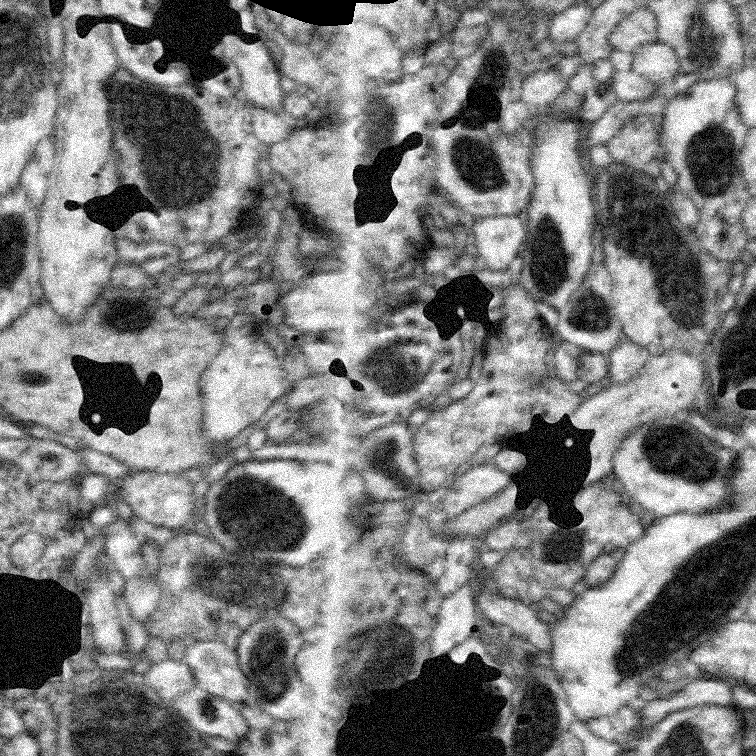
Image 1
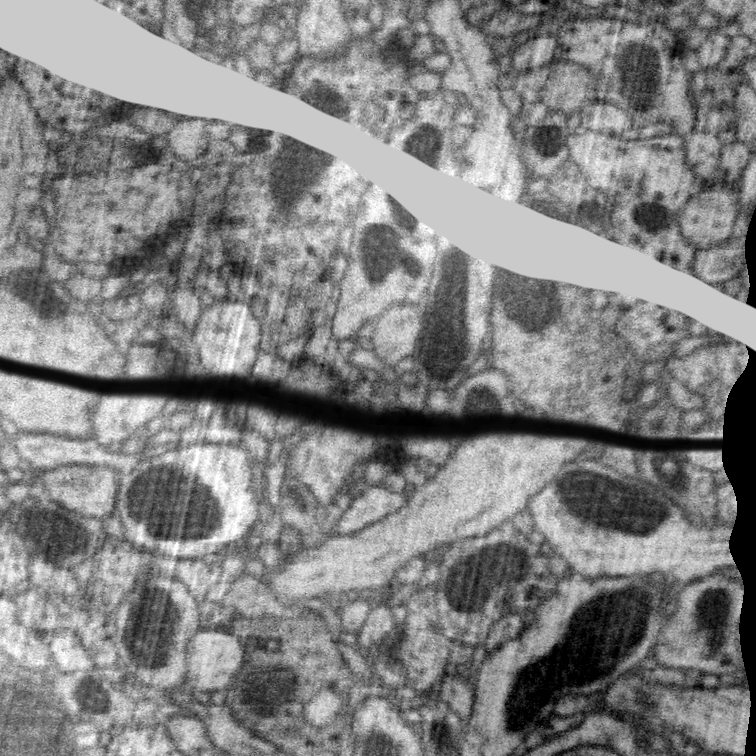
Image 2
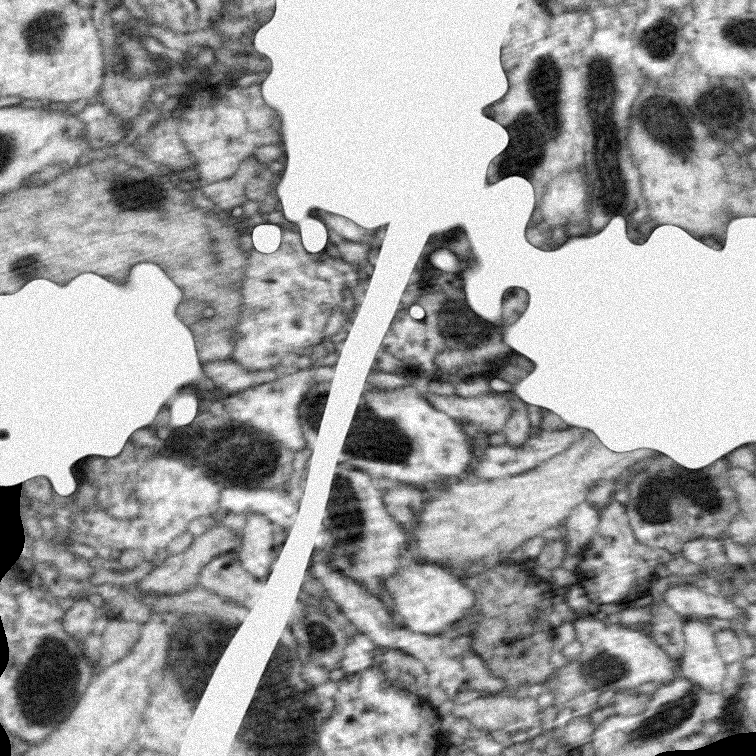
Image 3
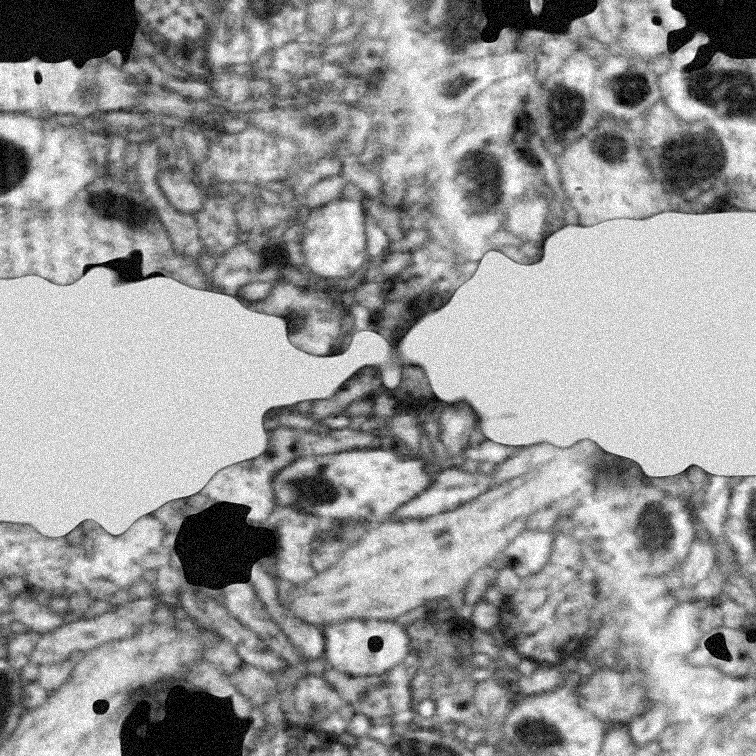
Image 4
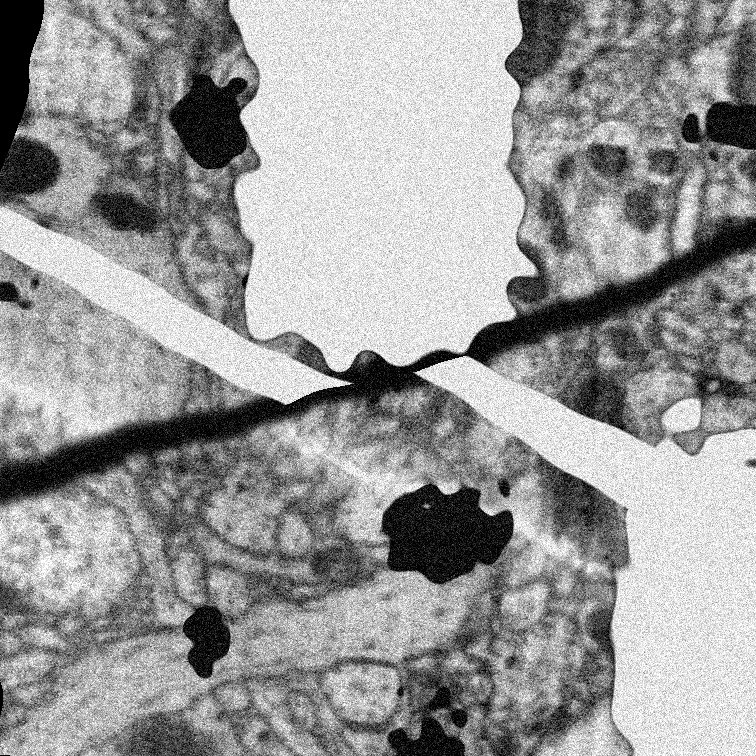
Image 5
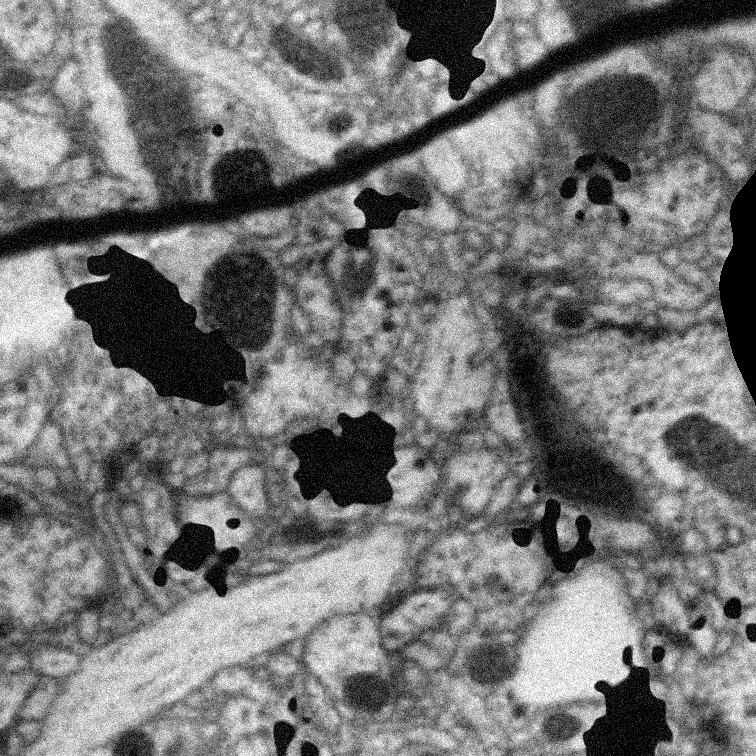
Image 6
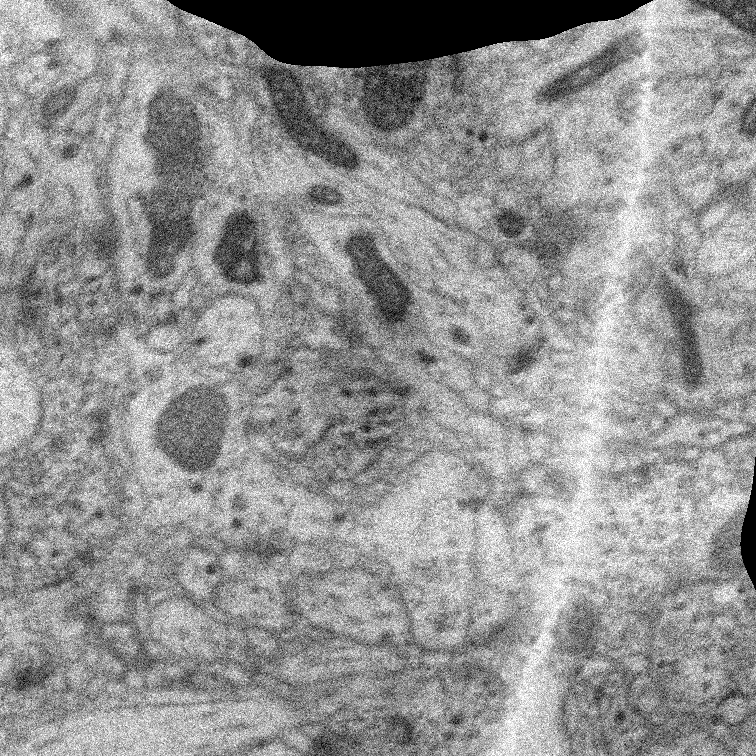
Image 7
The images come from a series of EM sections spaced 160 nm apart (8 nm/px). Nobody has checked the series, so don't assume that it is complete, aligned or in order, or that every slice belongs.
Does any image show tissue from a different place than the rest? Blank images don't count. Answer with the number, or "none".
none

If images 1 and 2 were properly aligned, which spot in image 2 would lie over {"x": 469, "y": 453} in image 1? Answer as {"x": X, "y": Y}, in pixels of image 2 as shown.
{"x": 366, "y": 475}

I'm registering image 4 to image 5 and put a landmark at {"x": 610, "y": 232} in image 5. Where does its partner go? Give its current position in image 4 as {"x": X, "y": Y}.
{"x": 569, "y": 155}

